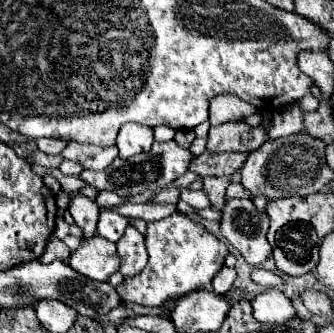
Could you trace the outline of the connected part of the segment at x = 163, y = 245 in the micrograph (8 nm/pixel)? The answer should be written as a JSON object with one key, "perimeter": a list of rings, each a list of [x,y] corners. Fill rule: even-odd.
{"perimeter":[[[180,212],[158,222],[148,222],[144,240],[150,256],[146,268],[138,276],[124,278],[116,292],[122,302],[134,302],[148,308],[160,308],[168,302],[168,298],[184,296],[196,288],[206,288],[224,266],[224,258],[228,254],[224,242],[214,238],[200,222],[194,222]]]}

